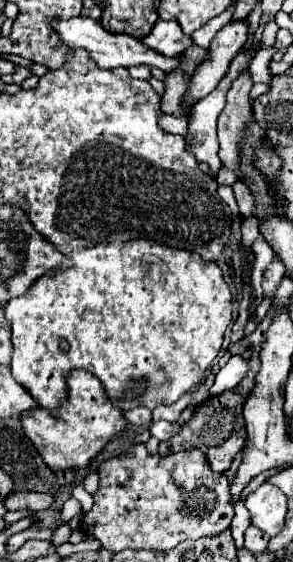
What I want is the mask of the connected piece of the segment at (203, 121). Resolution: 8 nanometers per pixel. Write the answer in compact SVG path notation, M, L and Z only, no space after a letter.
M238 54L228 74L220 80L216 90L202 98L198 106L192 108L188 116L188 134L186 138L186 150L190 150L198 162L206 162L214 172L220 170L220 158L218 158L218 138L216 138L216 120L226 104L226 92L232 84L232 80L240 74L242 68L246 68L250 58L246 54Z

